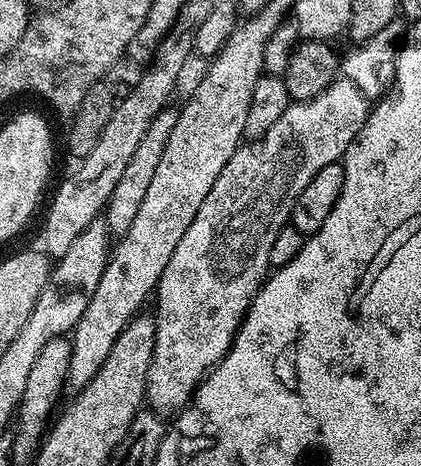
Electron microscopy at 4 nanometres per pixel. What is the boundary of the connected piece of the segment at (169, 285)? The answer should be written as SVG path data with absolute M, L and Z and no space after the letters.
M337 79L333 81L330 87L326 87L326 91L322 91L322 95L314 95L314 99L289 103L286 111L282 111L282 116L274 122L274 127L267 129L261 137L241 144L240 148L234 151L234 155L230 155L230 163L226 163L226 167L222 167L222 175L218 175L218 179L214 179L214 187L210 187L210 195L206 195L206 199L202 199L202 207L198 207L198 215L194 215L194 223L190 223L190 227L186 227L186 235L182 235L178 247L174 247L174 255L170 255L170 263L166 263L166 271L162 271L160 282L156 284L154 290L156 334L154 335L154 359L150 359L146 394L147 404L153 410L172 409L171 411L179 411L183 409L185 405L191 402L192 394L195 393L200 382L228 354L232 341L236 337L236 330L240 328L240 322L244 320L244 314L248 311L248 305L252 298L256 296L256 292L264 286L264 278L270 272L272 265L270 247L274 247L274 239L278 239L278 231L282 231L282 227L289 224L294 199L298 199L298 194L306 187L306 183L310 183L310 179L314 179L314 175L318 175L318 171L322 171L322 167L335 165L343 158L344 153L350 147L350 143L358 135L358 131L362 131L369 112L369 98L364 97L362 91L358 87L354 87L354 83L350 83L347 79Z

